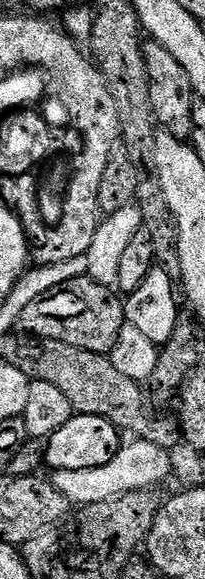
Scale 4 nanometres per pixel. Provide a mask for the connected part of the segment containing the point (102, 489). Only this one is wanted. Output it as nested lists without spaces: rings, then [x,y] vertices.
[[[130,440],[123,445],[119,454],[112,456],[108,464],[100,468],[76,468],[75,470],[53,471],[52,481],[55,488],[66,497],[67,503],[81,508],[111,502],[128,492],[137,490],[154,490],[170,474],[171,451],[160,448],[151,442]]]

